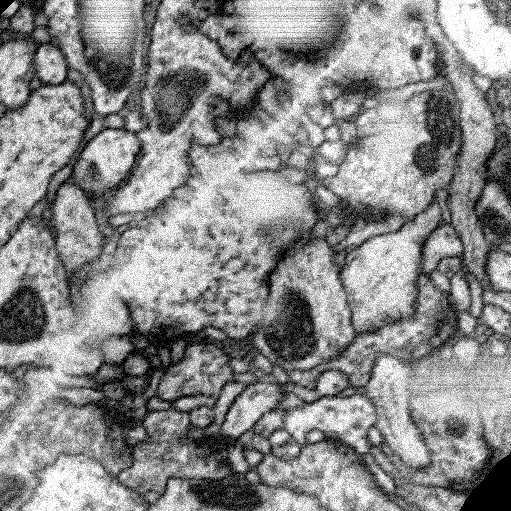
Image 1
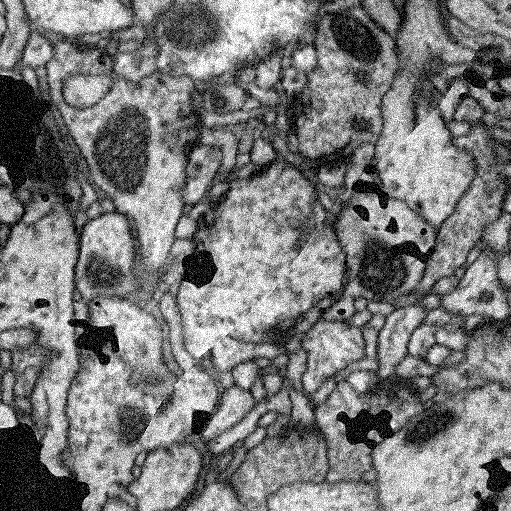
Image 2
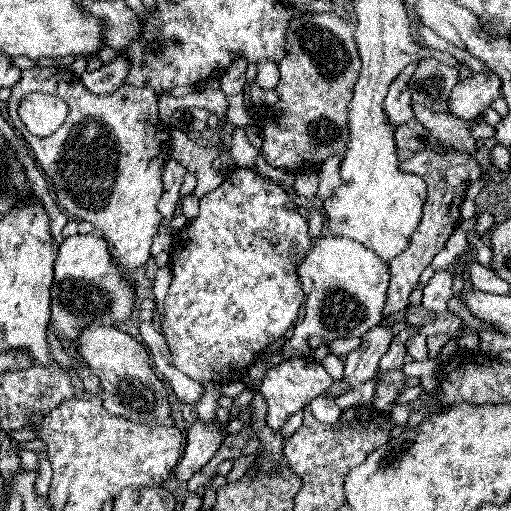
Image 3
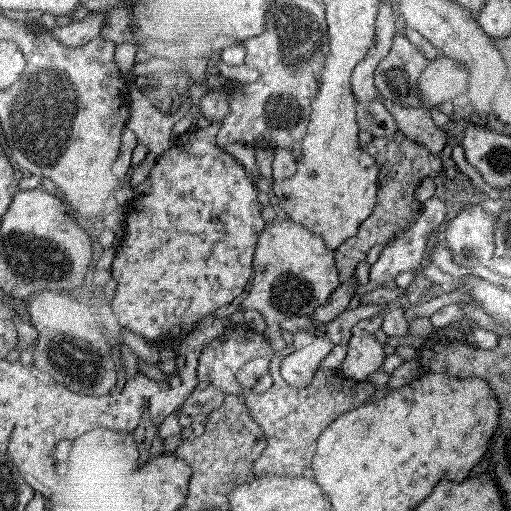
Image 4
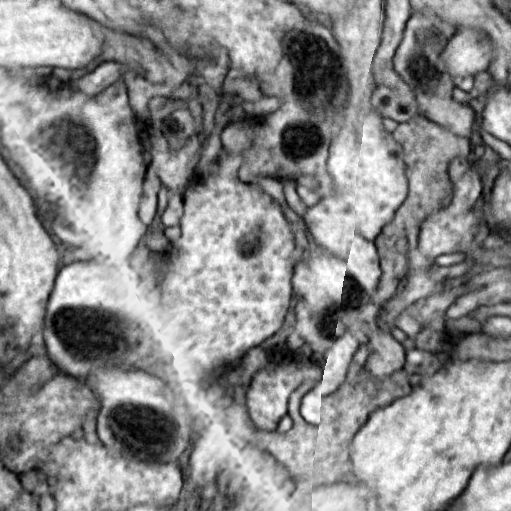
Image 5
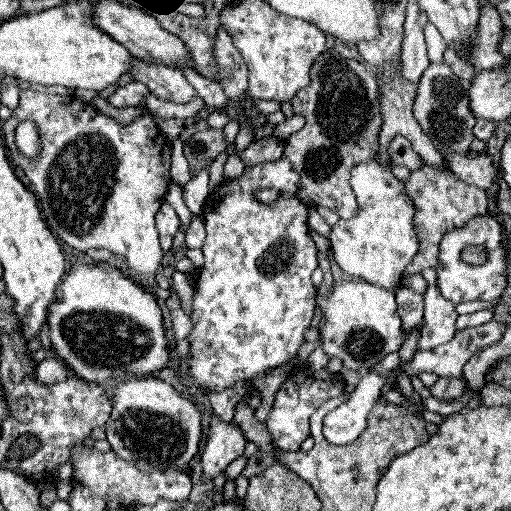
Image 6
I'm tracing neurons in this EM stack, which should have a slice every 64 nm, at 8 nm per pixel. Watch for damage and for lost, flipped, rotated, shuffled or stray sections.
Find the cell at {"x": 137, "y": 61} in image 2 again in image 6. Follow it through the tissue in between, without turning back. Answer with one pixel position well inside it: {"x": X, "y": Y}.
{"x": 132, "y": 96}

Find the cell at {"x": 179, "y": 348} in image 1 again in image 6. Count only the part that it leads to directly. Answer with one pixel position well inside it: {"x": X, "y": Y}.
{"x": 286, "y": 507}

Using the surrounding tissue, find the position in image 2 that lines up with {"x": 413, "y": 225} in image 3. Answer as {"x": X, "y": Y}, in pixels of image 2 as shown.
{"x": 464, "y": 195}

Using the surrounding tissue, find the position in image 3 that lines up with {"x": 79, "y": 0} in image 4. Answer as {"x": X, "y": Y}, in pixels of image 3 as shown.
{"x": 111, "y": 41}

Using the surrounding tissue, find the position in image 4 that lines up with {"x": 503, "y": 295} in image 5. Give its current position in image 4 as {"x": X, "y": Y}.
{"x": 489, "y": 309}

